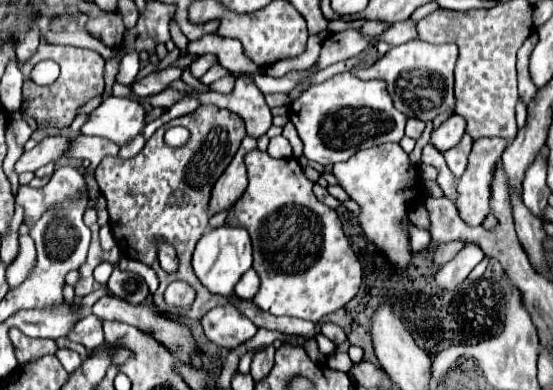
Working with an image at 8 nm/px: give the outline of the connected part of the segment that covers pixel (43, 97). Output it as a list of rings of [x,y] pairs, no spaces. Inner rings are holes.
[[[41,43],[39,49],[37,49],[37,53],[35,53],[25,65],[21,65],[21,73],[25,75],[25,81],[23,81],[23,97],[25,97],[25,99],[33,99],[33,107],[29,107],[29,111],[25,111],[25,113],[29,113],[31,117],[35,117],[38,124],[48,123],[51,127],[59,127],[59,129],[65,127],[65,129],[67,129],[67,127],[71,125],[71,121],[75,119],[77,109],[79,109],[83,103],[87,103],[89,99],[93,99],[95,95],[103,93],[103,87],[105,87],[103,71],[105,71],[105,59],[103,59],[97,51],[91,51],[91,49],[79,49],[79,47],[67,47],[67,45]],[[43,59],[53,59],[53,61],[59,63],[59,67],[61,67],[61,77],[59,77],[55,83],[45,85],[45,87],[41,87],[41,85],[37,85],[37,83],[33,83],[33,81],[29,79],[31,69],[33,69],[39,61],[43,61]]]

